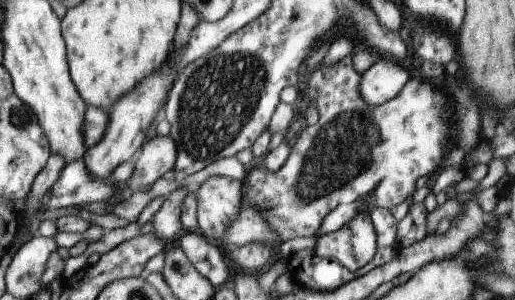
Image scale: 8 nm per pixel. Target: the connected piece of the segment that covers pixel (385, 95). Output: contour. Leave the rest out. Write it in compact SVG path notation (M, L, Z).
M381 58L362 74L358 91L367 106L376 107L397 97L410 79L400 63Z

